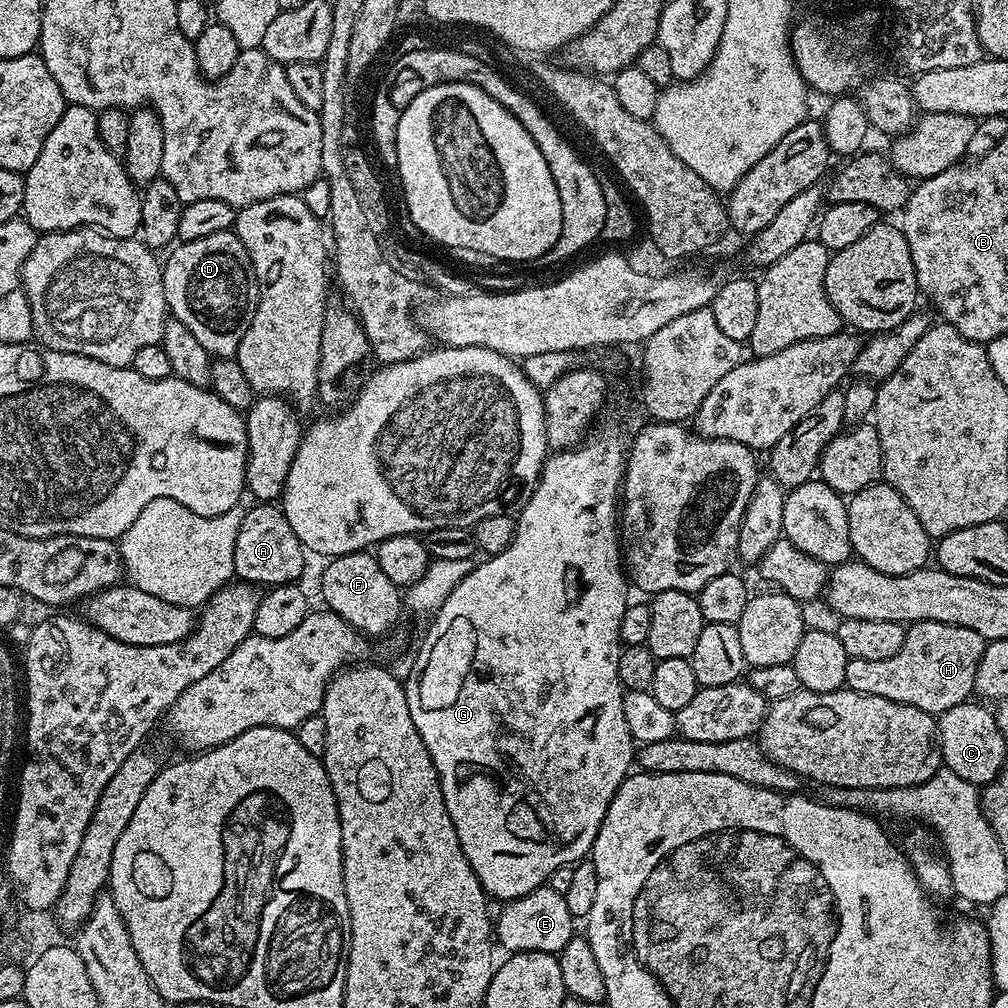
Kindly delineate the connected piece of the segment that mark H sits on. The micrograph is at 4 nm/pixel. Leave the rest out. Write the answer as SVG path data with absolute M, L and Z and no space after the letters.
M917 620L907 625L902 650L898 650L894 658L878 662L866 658L849 659L844 682L855 692L890 698L890 702L918 706L923 712L939 714L969 703L976 691L976 675L985 643L983 636L974 630L966 630L966 626Z

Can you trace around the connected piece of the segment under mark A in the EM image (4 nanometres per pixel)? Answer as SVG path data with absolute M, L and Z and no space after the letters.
M256 502L249 512L245 511L240 517L238 538L234 542L234 573L241 581L257 586L275 586L277 584L290 584L299 581L304 572L304 556L306 549L300 543L298 534L290 526L283 507L272 502Z

